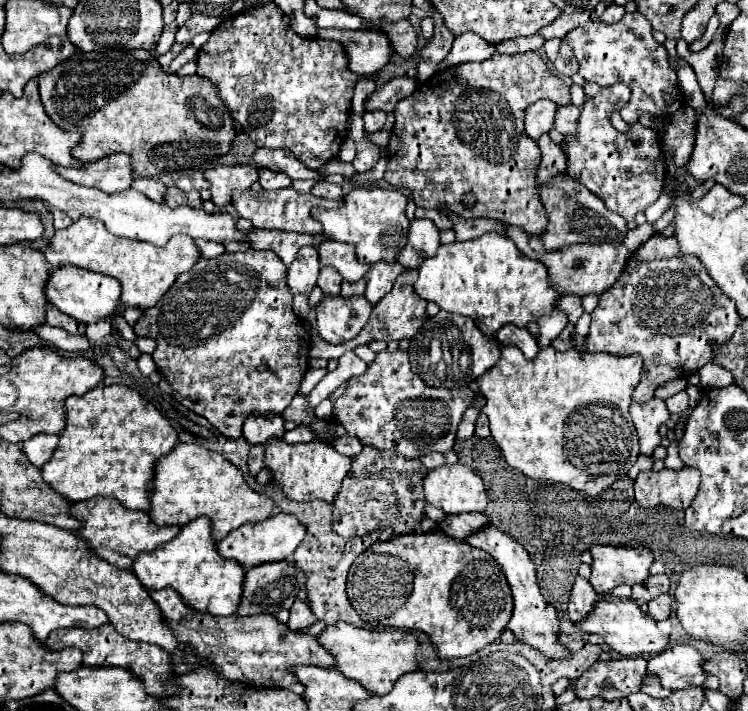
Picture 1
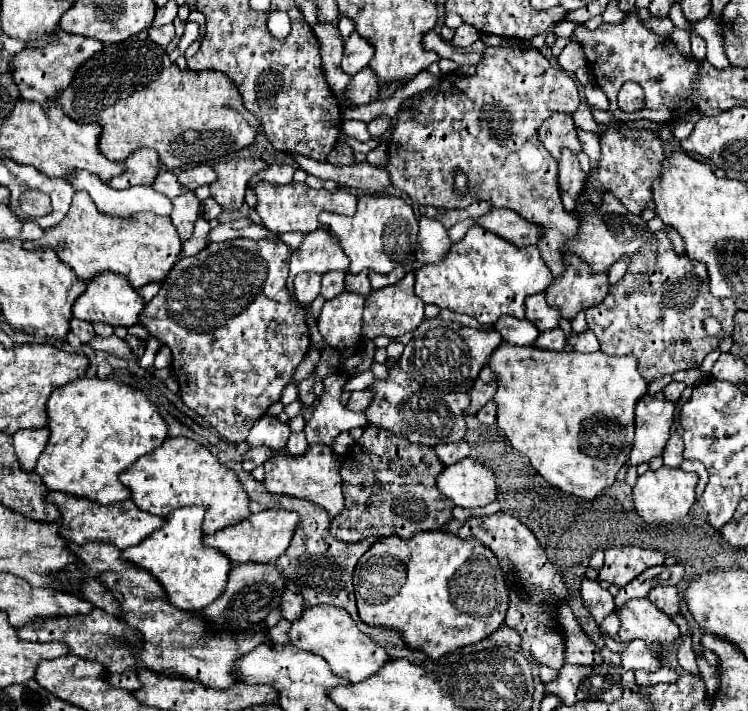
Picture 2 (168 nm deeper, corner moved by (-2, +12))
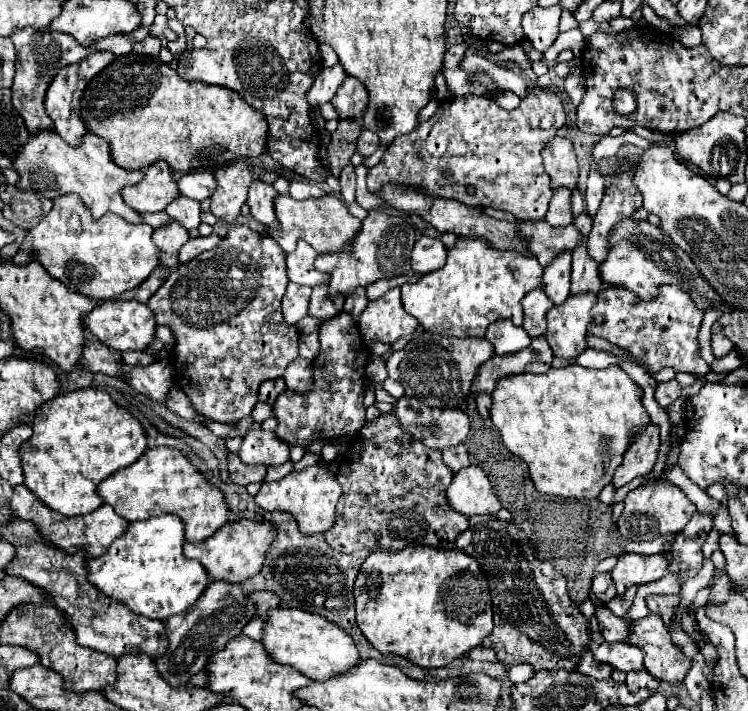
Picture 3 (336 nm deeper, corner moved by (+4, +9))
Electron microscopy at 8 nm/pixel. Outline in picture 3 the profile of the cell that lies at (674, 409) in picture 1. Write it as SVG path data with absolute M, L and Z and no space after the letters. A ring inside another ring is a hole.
M676 379L668 381L668 383L658 383L658 389L656 389L656 401L660 407L668 407L670 403L674 403L678 397L680 397L680 383Z

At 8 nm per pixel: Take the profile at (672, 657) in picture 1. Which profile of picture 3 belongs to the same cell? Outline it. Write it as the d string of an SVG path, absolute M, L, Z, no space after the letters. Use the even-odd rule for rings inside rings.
M600 643L594 649L594 657L624 673L638 671L644 667L642 651L630 643Z

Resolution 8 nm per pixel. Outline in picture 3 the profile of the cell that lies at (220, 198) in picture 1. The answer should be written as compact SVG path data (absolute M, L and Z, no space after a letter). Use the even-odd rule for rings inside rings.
M235 159L215 171L214 177L218 181L218 187L214 191L212 207L210 211L228 223L232 223L240 215L240 207L246 201L248 185L254 179L260 179L266 183L274 183L278 175L274 172L248 165L242 159Z

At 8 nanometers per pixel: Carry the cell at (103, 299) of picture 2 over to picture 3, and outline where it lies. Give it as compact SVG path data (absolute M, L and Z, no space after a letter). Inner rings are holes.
M122 299L98 303L92 313L84 315L82 321L84 321L86 329L90 329L102 343L106 343L108 347L112 347L116 351L128 351L128 349L142 351L142 349L146 349L146 345L154 339L154 329L156 329L154 315L144 303L122 301Z

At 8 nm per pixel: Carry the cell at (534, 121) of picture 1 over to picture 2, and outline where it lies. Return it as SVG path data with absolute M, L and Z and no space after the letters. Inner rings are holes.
M564 114L550 116L550 120L546 120L540 126L538 138L544 144L544 148L552 154L552 158L556 162L560 160L560 154L562 154L564 148L568 148L574 154L582 152L582 146L580 146L580 140L576 136L572 116L564 116Z

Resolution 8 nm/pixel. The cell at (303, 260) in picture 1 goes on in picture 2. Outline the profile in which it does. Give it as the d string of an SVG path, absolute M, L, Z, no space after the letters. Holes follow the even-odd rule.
M302 274L294 278L294 298L302 306L310 306L318 294L320 294L320 276Z

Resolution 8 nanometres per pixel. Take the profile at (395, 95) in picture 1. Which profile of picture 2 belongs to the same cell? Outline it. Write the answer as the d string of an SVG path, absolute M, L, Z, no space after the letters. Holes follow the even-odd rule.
M364 68L362 72L354 74L354 78L350 78L350 82L344 90L344 96L352 104L376 102L380 96L380 84L378 84L374 72L370 72L370 68Z

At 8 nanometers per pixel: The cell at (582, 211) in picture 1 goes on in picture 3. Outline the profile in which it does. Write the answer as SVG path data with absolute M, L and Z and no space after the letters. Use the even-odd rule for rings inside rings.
M630 217L630 219L622 219L620 223L616 223L616 227L610 231L608 255L606 255L604 263L598 265L598 271L600 271L600 279L606 285L634 291L644 301L654 299L658 295L658 287L662 283L674 283L674 285L680 285L684 291L688 291L700 309L706 309L708 301L722 303L722 299L716 295L716 291L700 275L700 271L696 269L692 259L684 251L680 251L680 247L676 247L672 243L672 239L668 239L648 219L636 221Z

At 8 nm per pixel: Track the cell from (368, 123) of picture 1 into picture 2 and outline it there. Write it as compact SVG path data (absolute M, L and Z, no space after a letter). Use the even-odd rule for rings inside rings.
M380 116L380 118L376 118L374 122L368 124L368 132L370 132L372 138L380 138L388 128L390 128L390 118L388 116Z

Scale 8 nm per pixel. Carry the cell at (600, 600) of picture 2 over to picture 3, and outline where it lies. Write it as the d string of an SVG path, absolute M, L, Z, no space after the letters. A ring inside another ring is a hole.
M596 605L596 619L604 641L614 643L614 641L624 641L628 637L628 623L616 617L606 605Z

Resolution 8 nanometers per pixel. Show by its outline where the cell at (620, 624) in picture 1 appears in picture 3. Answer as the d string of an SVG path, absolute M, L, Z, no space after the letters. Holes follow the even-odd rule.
M650 613L632 621L626 641L644 651L644 667L666 683L680 683L692 665L680 653L680 647L672 643L670 631L660 615Z

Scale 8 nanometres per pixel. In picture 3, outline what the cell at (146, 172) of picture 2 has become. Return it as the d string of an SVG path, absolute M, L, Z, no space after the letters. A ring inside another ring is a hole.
M152 163L144 169L144 179L136 185L124 187L126 205L136 211L164 211L170 201L178 197L178 187L168 163Z

